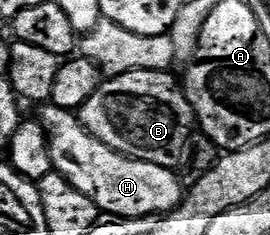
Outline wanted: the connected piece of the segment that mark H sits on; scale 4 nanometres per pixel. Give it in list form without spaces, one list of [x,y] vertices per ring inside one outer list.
[[[44,105],[39,110],[39,122],[49,135],[48,148],[55,174],[70,180],[76,189],[96,203],[101,212],[112,217],[146,219],[172,211],[184,198],[185,184],[180,184],[181,176],[176,176],[173,168],[116,151],[88,131],[71,111],[55,105]]]

